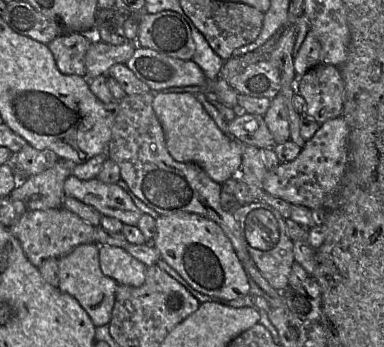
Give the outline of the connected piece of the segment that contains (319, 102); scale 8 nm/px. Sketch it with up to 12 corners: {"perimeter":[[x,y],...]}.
{"perimeter":[[318,63],[297,78],[304,115],[342,116],[339,67]]}

